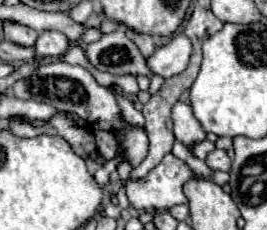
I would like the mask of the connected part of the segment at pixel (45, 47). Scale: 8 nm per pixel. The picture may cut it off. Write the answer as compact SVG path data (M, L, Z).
M48 30L38 36L34 50L36 50L38 58L52 58L52 56L64 54L68 50L68 46L70 46L70 42L66 40L66 36L62 36L62 32Z

